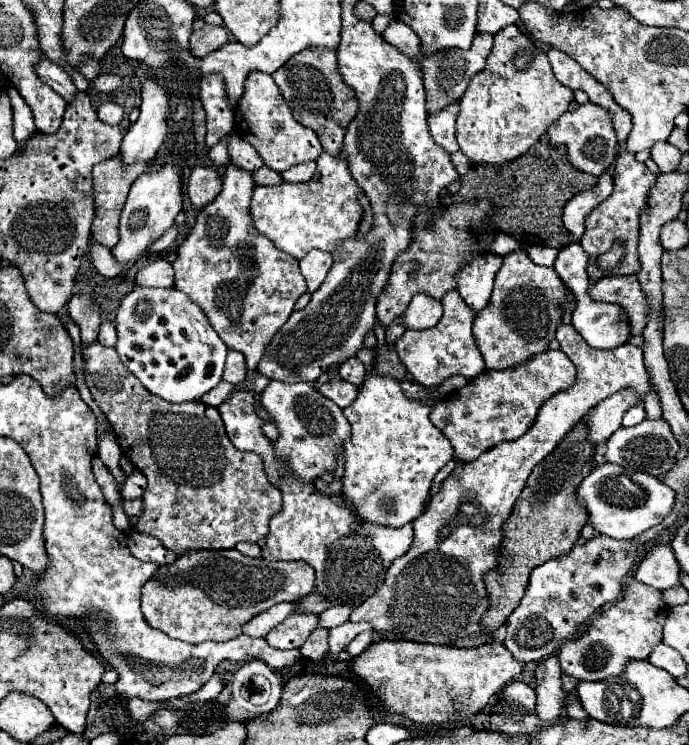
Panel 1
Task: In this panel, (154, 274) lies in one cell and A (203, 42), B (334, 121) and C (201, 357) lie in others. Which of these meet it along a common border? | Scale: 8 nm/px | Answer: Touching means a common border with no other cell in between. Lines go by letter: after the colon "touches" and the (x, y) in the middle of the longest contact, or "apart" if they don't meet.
A: apart
B: apart
C: touches (154, 286)

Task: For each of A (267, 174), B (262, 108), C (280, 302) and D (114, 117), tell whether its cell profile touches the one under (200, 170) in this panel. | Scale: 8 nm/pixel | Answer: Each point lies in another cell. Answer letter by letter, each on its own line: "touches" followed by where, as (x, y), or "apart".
A: apart
B: apart
C: touches (218, 194)
D: apart

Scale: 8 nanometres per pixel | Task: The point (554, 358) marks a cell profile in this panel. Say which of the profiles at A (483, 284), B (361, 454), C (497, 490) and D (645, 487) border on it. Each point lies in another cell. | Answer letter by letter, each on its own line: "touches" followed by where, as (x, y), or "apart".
A: apart
B: touches (441, 432)
C: touches (536, 414)
D: apart

